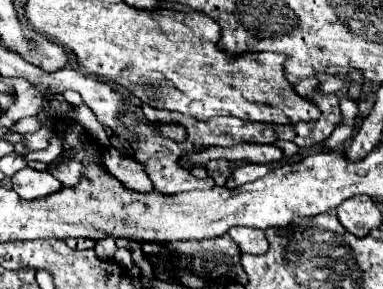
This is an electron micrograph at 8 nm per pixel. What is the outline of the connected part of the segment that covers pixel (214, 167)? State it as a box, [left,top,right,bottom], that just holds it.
[204,160,246,186]

